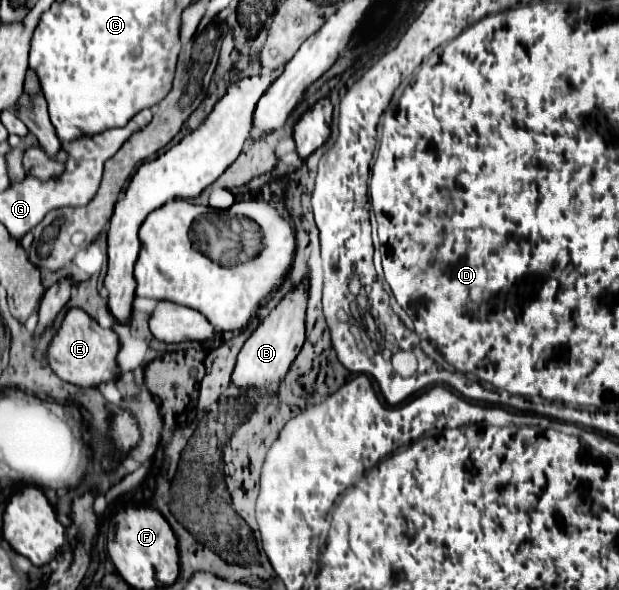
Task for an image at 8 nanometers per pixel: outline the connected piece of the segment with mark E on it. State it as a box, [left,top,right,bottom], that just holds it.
[47,309,121,387]

